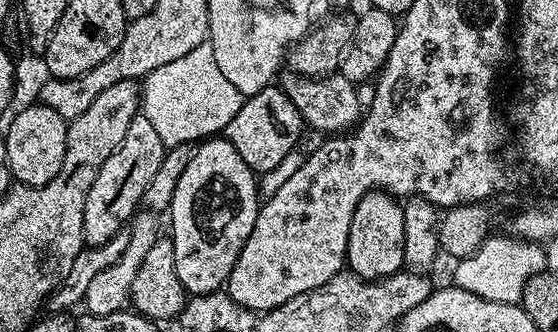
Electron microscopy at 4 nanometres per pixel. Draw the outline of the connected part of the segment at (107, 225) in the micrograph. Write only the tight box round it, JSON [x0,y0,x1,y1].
[84,115,167,246]

